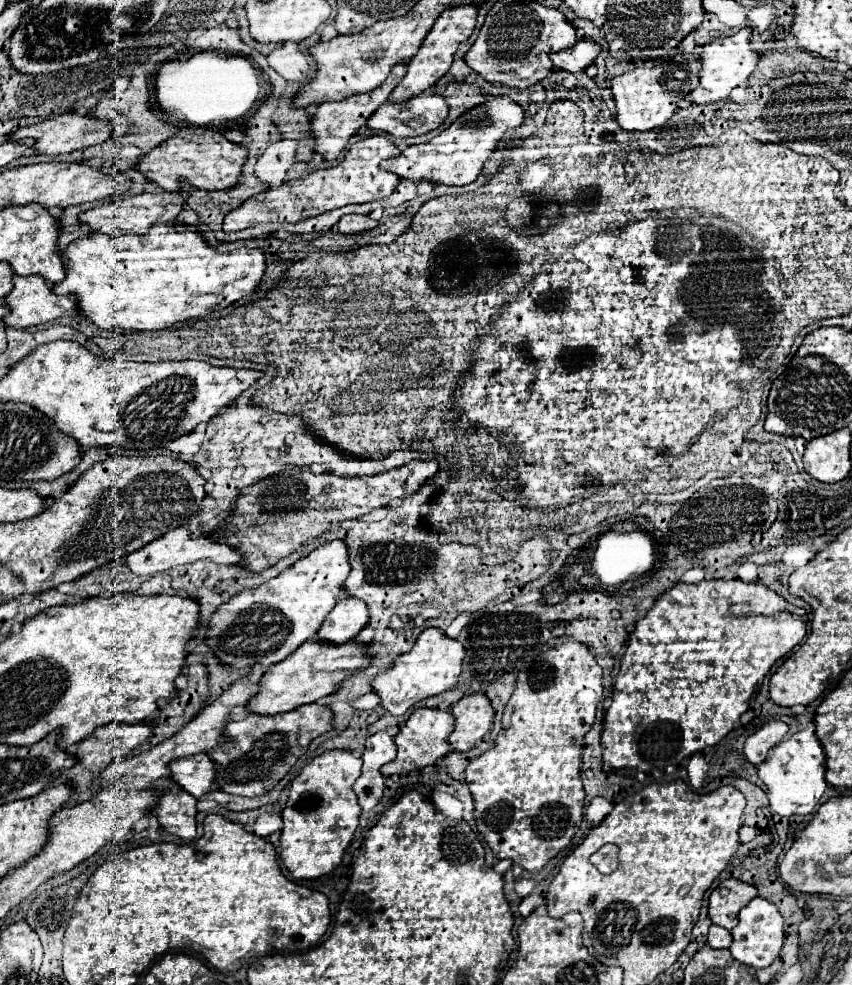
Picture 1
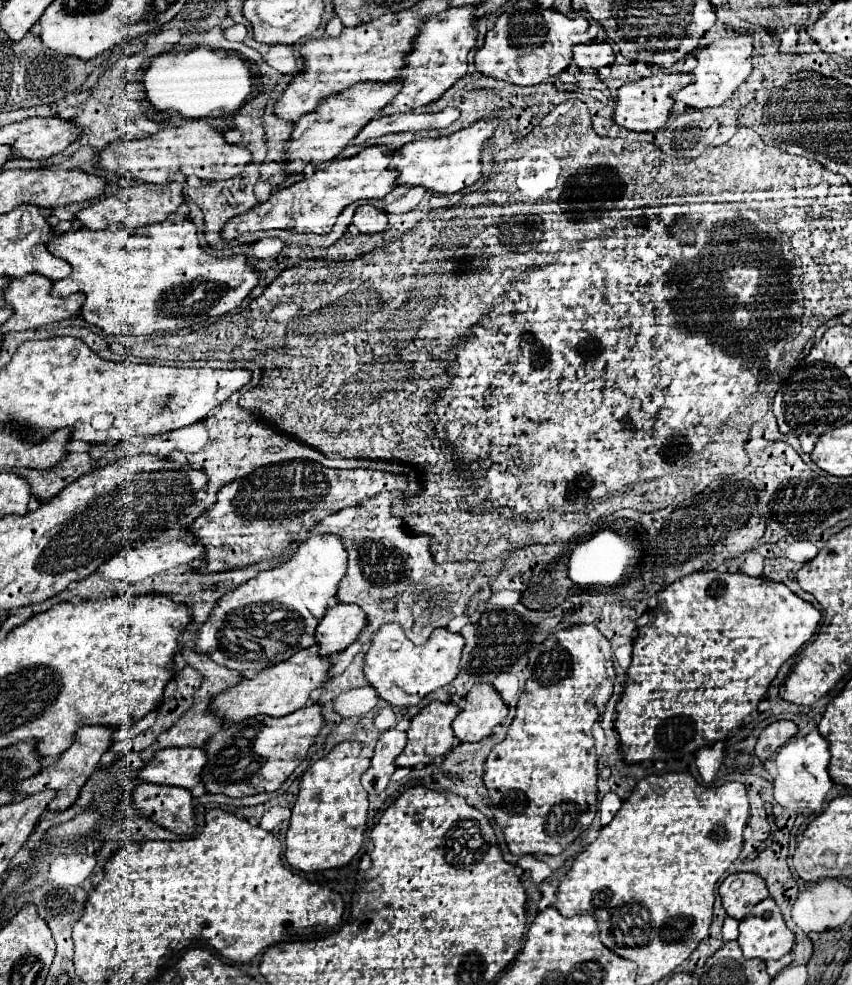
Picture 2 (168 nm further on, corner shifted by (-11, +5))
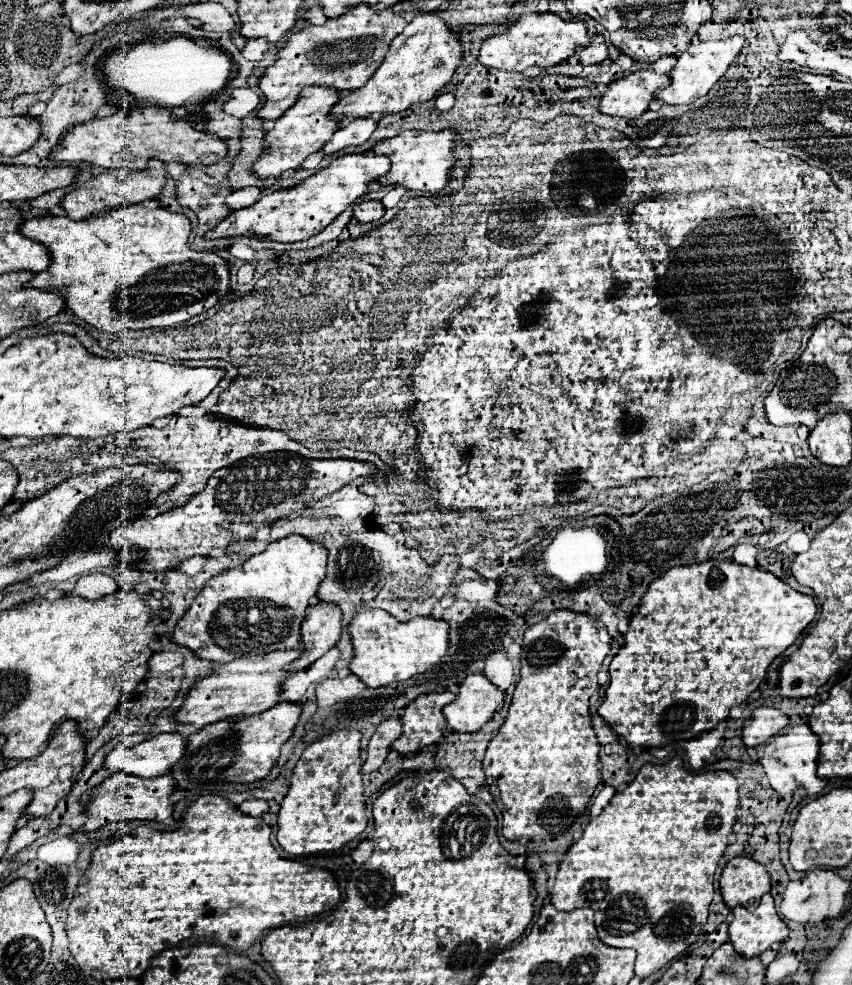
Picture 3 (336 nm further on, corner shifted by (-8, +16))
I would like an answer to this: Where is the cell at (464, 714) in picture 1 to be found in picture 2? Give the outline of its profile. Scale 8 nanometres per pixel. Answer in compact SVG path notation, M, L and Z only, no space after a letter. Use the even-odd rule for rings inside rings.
M475 685L465 697L463 711L453 721L459 741L481 741L493 733L493 727L507 717L507 705L491 685Z

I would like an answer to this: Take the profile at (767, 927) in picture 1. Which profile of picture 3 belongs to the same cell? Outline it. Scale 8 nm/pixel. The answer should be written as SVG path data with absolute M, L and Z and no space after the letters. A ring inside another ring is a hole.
M766 894L754 910L742 906L732 910L728 936L734 950L744 958L760 956L770 944L786 940L788 934L790 930L776 914L770 894Z

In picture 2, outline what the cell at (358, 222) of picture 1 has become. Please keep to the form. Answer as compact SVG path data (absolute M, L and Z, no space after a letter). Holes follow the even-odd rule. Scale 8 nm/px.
M371 205L357 207L353 215L353 227L359 233L381 233L387 229L387 213L383 209L375 209Z

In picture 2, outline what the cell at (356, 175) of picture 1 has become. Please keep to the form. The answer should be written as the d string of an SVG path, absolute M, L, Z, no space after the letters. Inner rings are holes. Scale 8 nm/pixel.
M371 145L365 147L359 155L349 157L349 159L341 159L331 163L327 169L317 171L311 179L303 179L299 183L293 183L285 189L279 189L271 195L271 199L267 199L265 203L255 205L251 211L245 211L243 215L237 215L235 219L229 219L221 231L221 237L225 241L231 241L235 237L239 237L245 231L261 231L261 229L295 229L299 233L329 233L337 215L351 205L357 199L383 199L387 193L393 191L395 181L397 181L397 171L389 169L389 163L393 159L395 151L387 151L387 147L379 147L379 145Z

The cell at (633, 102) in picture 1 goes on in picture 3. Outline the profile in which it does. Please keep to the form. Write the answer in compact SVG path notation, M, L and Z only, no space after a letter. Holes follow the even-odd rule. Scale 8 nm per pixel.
M636 70L630 76L618 78L608 84L598 110L608 116L638 118L648 110L648 104L654 100L652 90L664 86L668 86L666 76L660 76L652 70Z

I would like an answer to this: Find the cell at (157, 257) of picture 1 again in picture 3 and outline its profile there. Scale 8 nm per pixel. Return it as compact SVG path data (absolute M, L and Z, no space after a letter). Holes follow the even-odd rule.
M142 204L120 206L104 212L102 216L90 216L80 222L56 216L38 216L20 224L22 234L30 240L44 244L50 252L50 266L44 272L34 274L28 286L38 290L54 290L62 294L72 314L86 324L102 332L146 330L146 328L170 328L178 326L214 304L228 294L230 274L228 264L214 252L194 252L188 246L190 220L184 214L172 214L160 206L146 208Z

